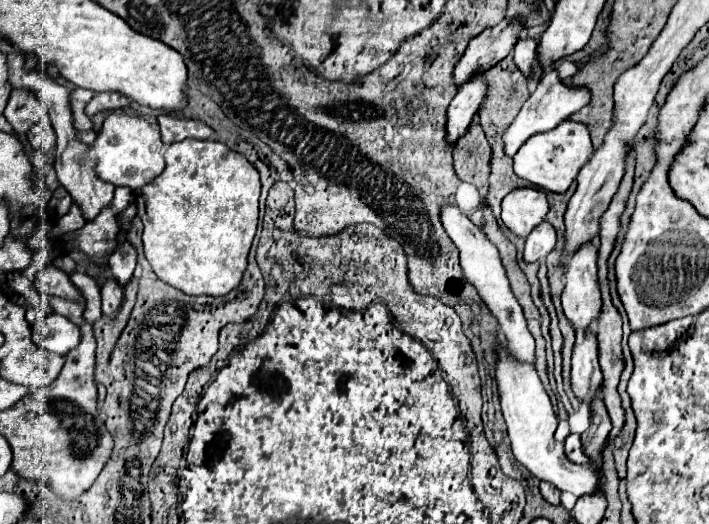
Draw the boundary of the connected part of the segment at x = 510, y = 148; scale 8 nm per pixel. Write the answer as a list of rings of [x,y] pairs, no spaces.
[[[552,70],[548,74],[544,74],[544,78],[538,82],[536,90],[532,92],[532,96],[524,102],[520,114],[516,116],[516,120],[506,128],[504,132],[504,144],[506,144],[506,154],[514,156],[518,152],[518,148],[534,134],[538,132],[548,132],[554,130],[560,122],[568,120],[572,114],[576,114],[580,108],[584,108],[590,102],[590,92],[584,86],[566,86],[558,72]]]

